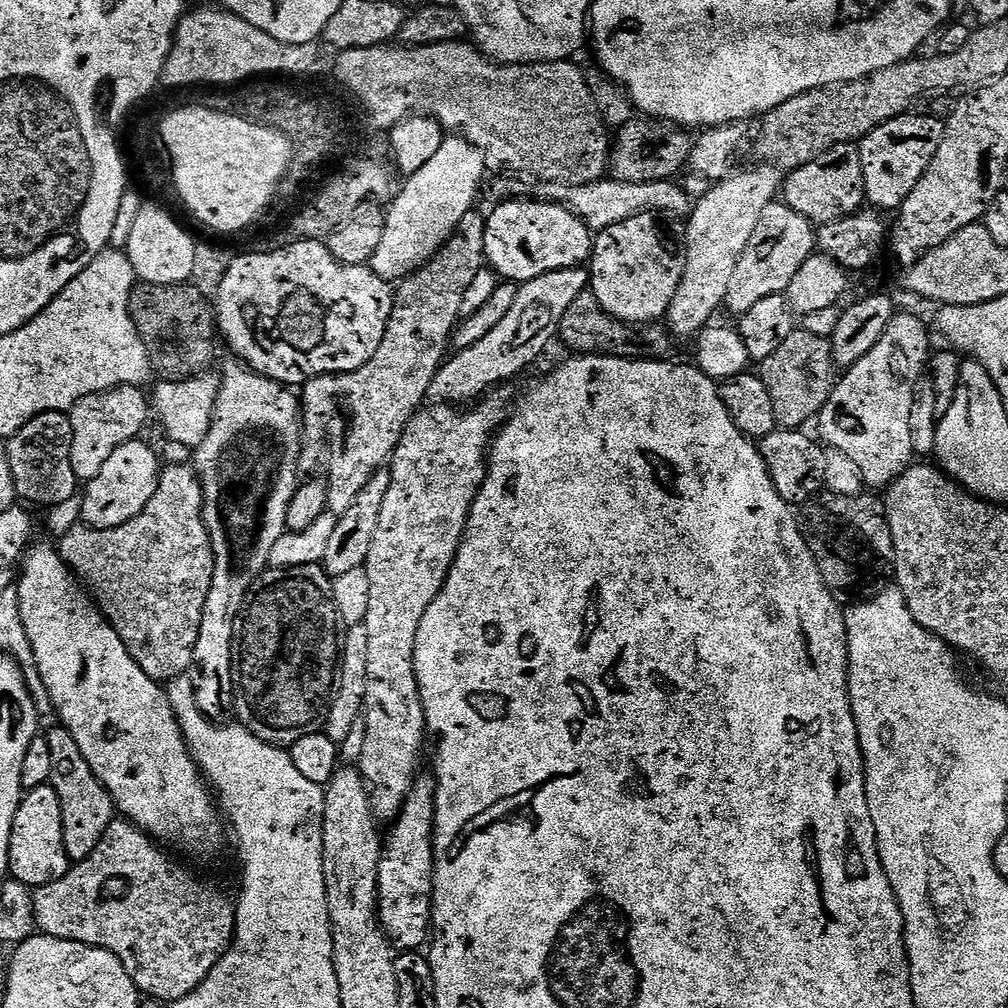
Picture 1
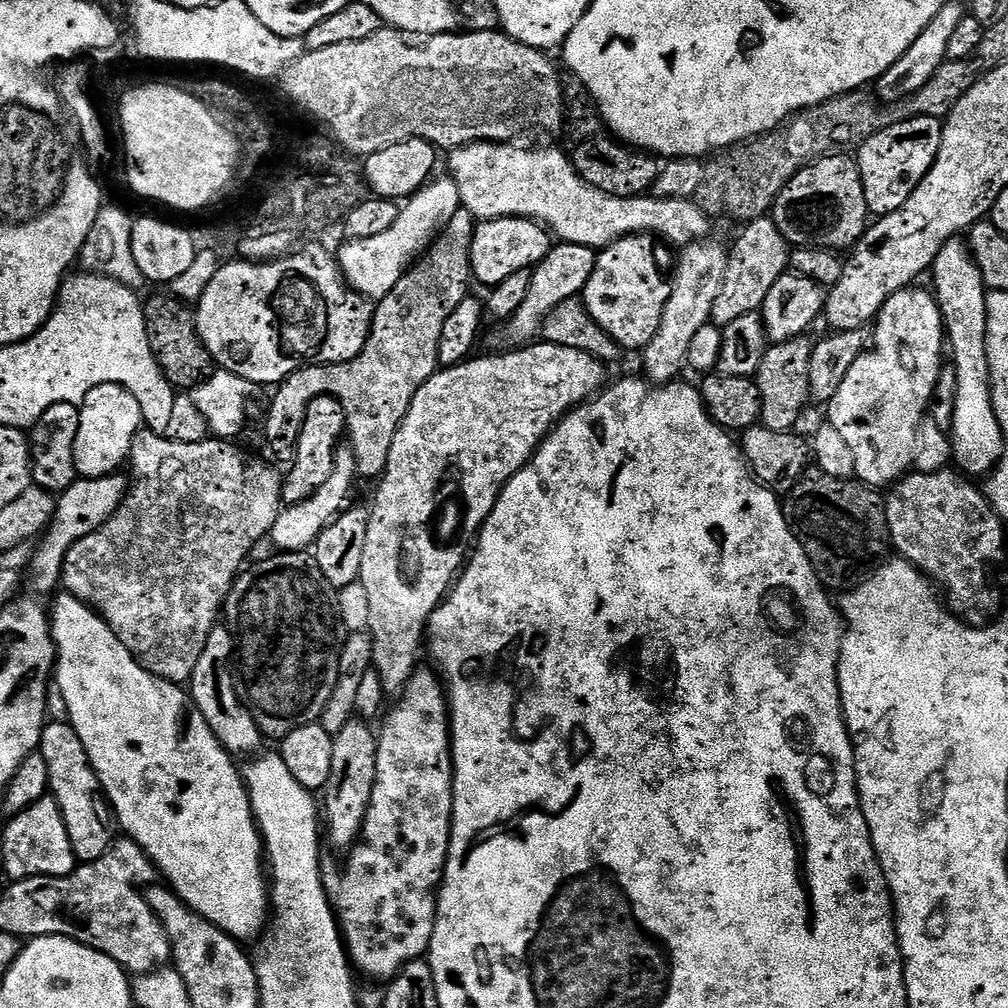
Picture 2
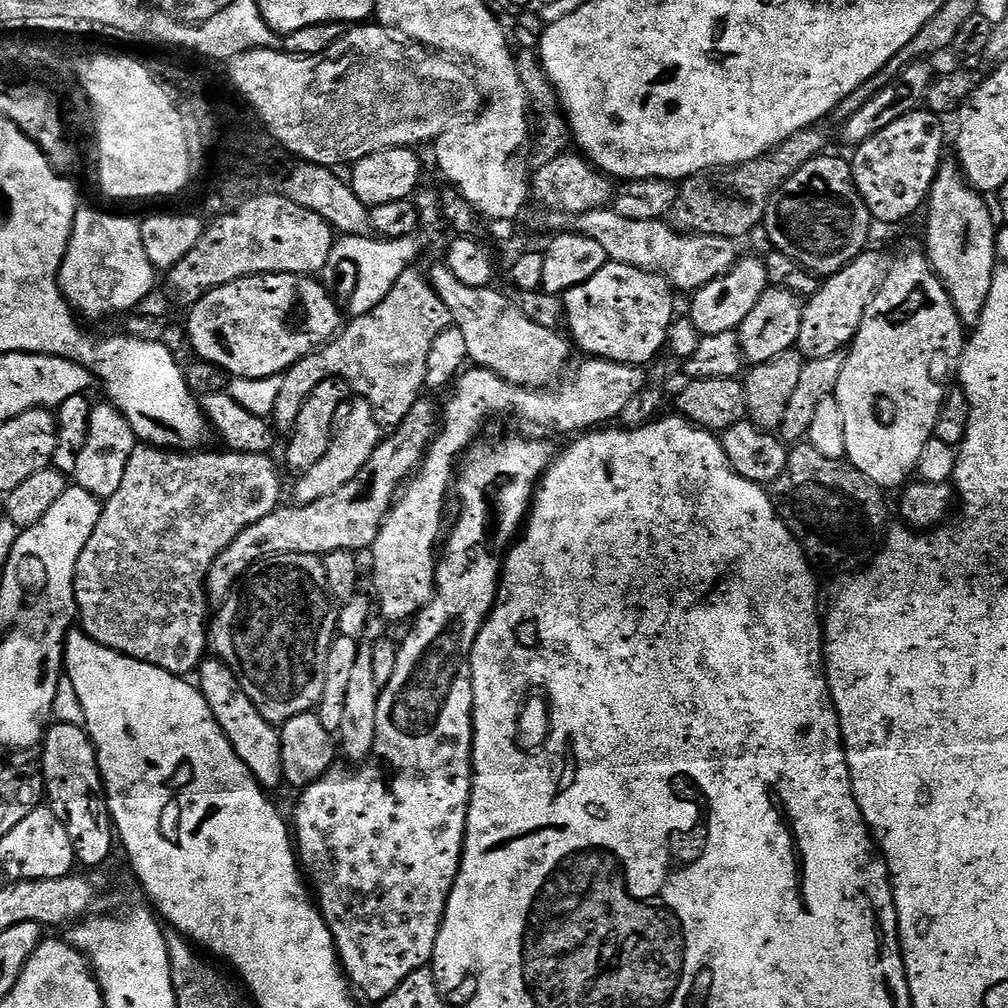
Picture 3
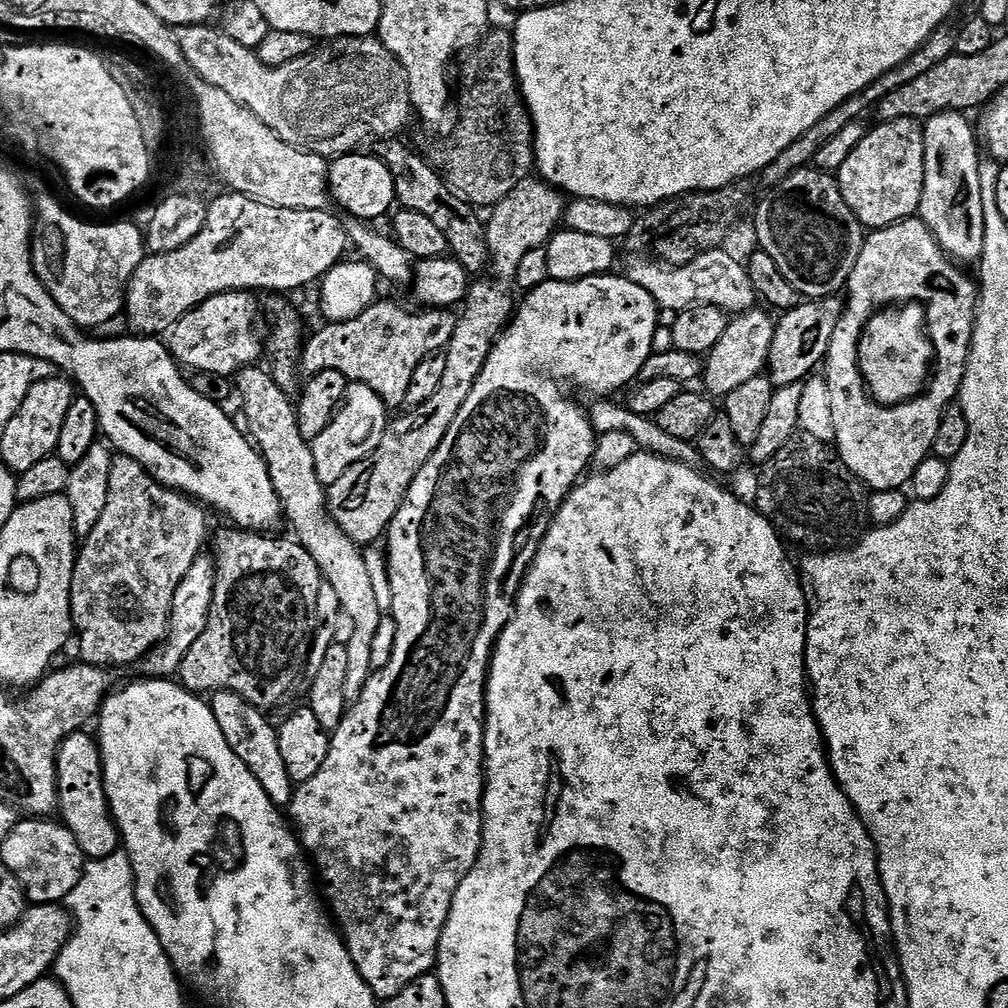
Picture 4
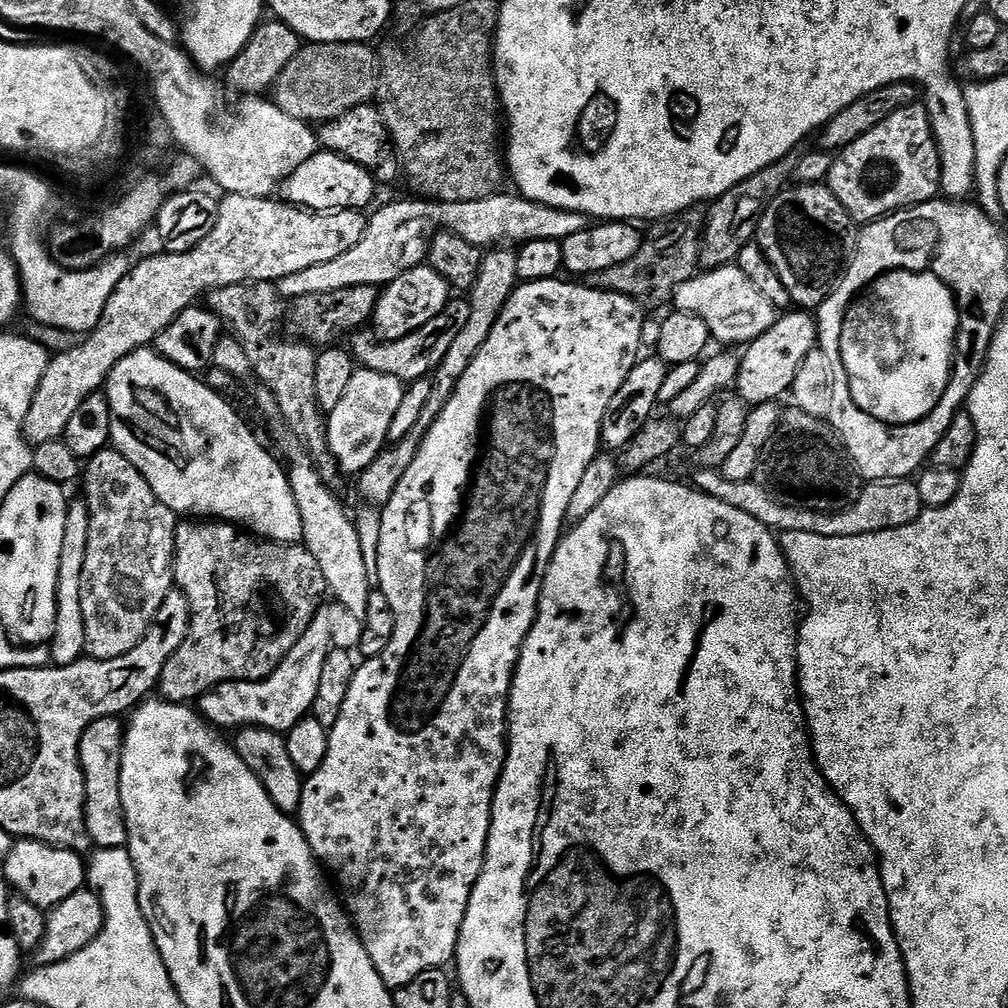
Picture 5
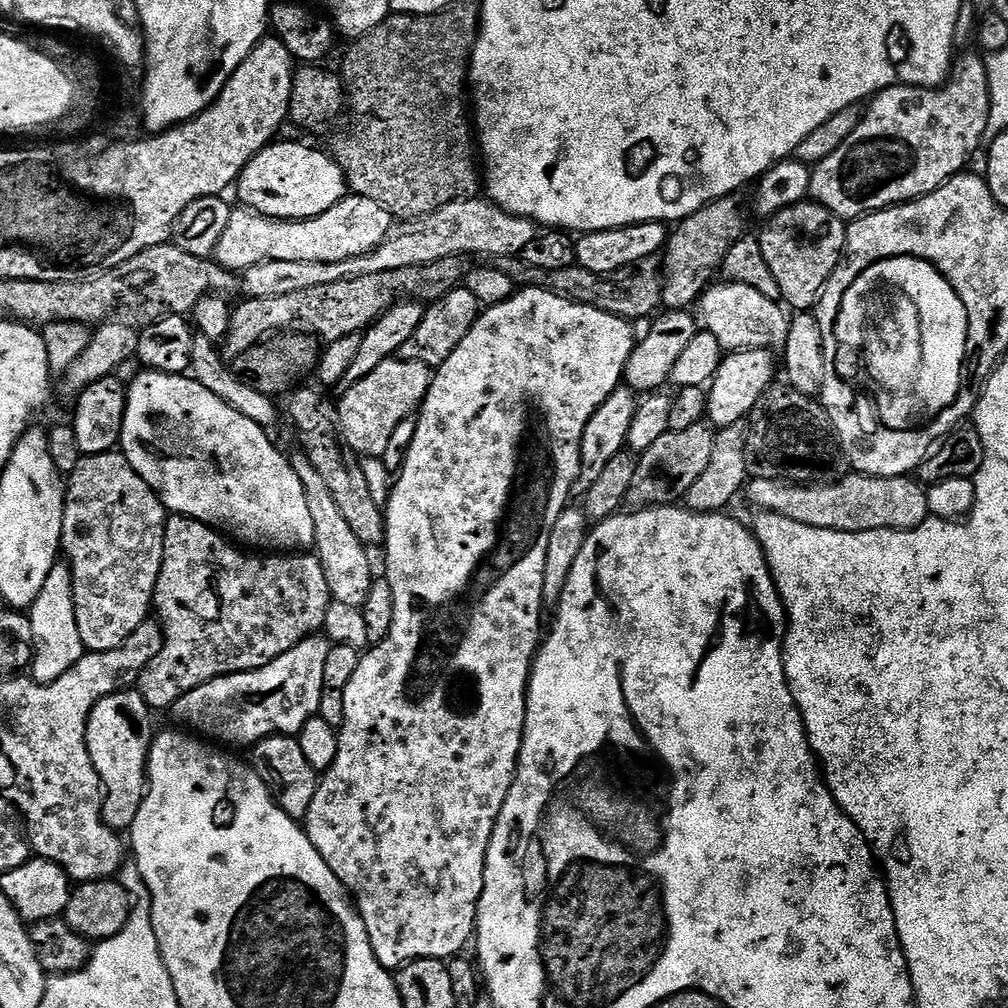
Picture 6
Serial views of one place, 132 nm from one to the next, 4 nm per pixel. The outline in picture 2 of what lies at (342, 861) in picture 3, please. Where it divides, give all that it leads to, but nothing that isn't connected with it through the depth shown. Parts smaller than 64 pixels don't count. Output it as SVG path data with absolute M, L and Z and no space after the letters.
M421 667L413 672L404 687L404 691L395 697L396 705L387 709L383 717L384 725L378 728L376 753L378 754L378 774L374 782L374 794L370 794L370 806L364 819L362 839L353 844L347 853L348 861L344 869L340 869L334 861L325 859L320 866L320 877L324 883L324 893L332 903L332 910L338 917L338 923L342 933L342 939L346 945L348 959L354 965L355 971L364 976L369 976L369 981L391 981L392 977L400 972L412 960L421 959L427 953L430 946L430 938L434 934L434 922L436 921L436 901L441 884L444 883L444 863L448 857L448 843L452 833L452 734L450 731L450 713L448 711L448 697L445 685L441 677L436 676L430 669Z

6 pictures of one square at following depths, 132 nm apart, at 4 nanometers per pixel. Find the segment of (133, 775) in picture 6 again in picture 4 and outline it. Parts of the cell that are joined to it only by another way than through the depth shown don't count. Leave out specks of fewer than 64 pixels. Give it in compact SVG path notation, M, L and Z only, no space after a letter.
M88 730L67 736L60 743L58 771L62 805L58 816L64 827L74 834L85 857L88 860L97 860L117 852L121 847L122 837L116 821L112 819L112 807L108 804L108 795L104 789L104 759L100 756L97 737L93 733L91 736Z

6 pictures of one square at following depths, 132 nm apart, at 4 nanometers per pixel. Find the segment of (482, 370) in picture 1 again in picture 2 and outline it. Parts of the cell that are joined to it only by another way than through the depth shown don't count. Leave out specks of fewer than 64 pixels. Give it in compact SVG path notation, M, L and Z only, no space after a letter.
M563 242L557 243L550 250L550 254L546 254L546 258L541 264L536 265L532 272L530 294L526 294L526 302L522 302L522 306L518 306L511 320L507 321L508 336L513 340L511 342L513 345L524 346L535 341L540 336L540 328L544 324L544 319L550 314L550 310L554 310L558 302L566 302L583 293L590 274L594 274L597 255L595 248Z

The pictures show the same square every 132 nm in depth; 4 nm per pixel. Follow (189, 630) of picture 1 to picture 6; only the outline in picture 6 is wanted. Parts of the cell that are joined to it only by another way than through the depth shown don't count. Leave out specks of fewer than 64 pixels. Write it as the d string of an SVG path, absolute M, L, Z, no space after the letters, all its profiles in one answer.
M119 450L83 457L80 465L67 477L66 491L64 493L64 521L62 522L62 538L60 542L63 559L66 561L68 569L72 572L74 614L78 618L78 634L82 634L82 642L88 652L109 652L118 646L122 646L122 642L126 642L126 638L130 638L130 634L134 634L134 630L138 630L138 626L142 626L142 622L149 619L150 613L154 608L158 574L162 570L165 519L166 509L162 501L156 496L156 491L136 473L134 466L130 466L128 459Z

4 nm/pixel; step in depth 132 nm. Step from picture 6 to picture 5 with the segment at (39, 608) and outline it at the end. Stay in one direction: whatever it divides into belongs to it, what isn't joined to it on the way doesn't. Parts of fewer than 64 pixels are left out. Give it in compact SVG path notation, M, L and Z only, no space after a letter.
M83 498L68 505L66 531L62 537L62 559L58 562L56 591L56 625L50 641L50 660L53 665L73 664L85 655L86 622L82 622L82 566L86 566L86 546L90 542L90 510Z

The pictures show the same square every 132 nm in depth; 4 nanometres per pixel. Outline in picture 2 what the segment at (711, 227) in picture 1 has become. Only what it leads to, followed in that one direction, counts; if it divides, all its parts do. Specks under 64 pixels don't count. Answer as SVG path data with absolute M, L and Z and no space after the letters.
M715 238L699 240L683 249L676 264L676 276L671 277L670 302L662 312L662 320L651 342L642 350L643 375L654 386L673 383L682 370L685 371L691 339L698 330L711 321L713 306L718 299L718 290L726 278L729 249Z

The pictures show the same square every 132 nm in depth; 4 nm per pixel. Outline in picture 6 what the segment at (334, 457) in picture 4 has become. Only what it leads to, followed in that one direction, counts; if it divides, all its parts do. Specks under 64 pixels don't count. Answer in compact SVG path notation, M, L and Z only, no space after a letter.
M393 358L382 362L378 370L370 370L370 374L366 374L366 378L362 378L354 386L344 388L342 392L344 397L338 400L338 427L344 443L356 453L357 457L383 457L386 446L390 443L390 434L394 434L398 422L402 422L402 418L413 415L424 403L424 395L432 385L433 375L433 369L427 364Z

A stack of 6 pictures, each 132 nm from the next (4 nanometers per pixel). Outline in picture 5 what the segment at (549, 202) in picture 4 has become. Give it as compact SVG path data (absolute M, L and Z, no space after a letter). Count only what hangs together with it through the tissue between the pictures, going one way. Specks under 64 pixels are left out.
M496 246L484 252L484 261L478 270L478 278L467 297L470 319L458 334L458 338L454 338L454 343L450 345L446 358L442 358L442 362L438 362L435 372L430 377L432 381L430 398L426 401L422 414L418 414L418 426L414 426L414 430L410 430L410 434L406 434L406 438L389 443L384 451L378 454L378 458L374 458L374 462L370 462L370 466L366 466L366 470L359 473L360 492L368 499L365 501L369 505L383 506L390 502L390 494L394 494L394 486L398 486L398 482L402 482L402 474L406 474L406 470L410 470L410 466L414 462L414 454L418 454L420 449L420 443L426 438L430 426L434 426L438 414L442 414L446 402L450 402L462 374L466 374L470 362L474 362L474 354L478 354L478 350L482 350L482 342L486 342L486 338L490 338L490 330L494 330L494 322L498 322L498 314L502 314L502 310L519 280L516 252L511 247Z

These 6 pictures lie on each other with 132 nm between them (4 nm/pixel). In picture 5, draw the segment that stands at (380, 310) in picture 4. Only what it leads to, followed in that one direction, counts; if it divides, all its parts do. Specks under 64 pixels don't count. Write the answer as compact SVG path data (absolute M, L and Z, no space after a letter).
M453 298L444 307L442 314L438 314L438 318L430 318L430 322L414 330L414 334L406 334L406 338L397 340L377 340L372 334L367 334L368 336L356 334L351 337L353 340L352 344L350 343L350 351L359 367L378 370L378 374L390 374L405 382L423 380L431 377L438 362L446 358L450 345L454 343L454 338L458 338L468 319L470 319L470 306L467 299Z

